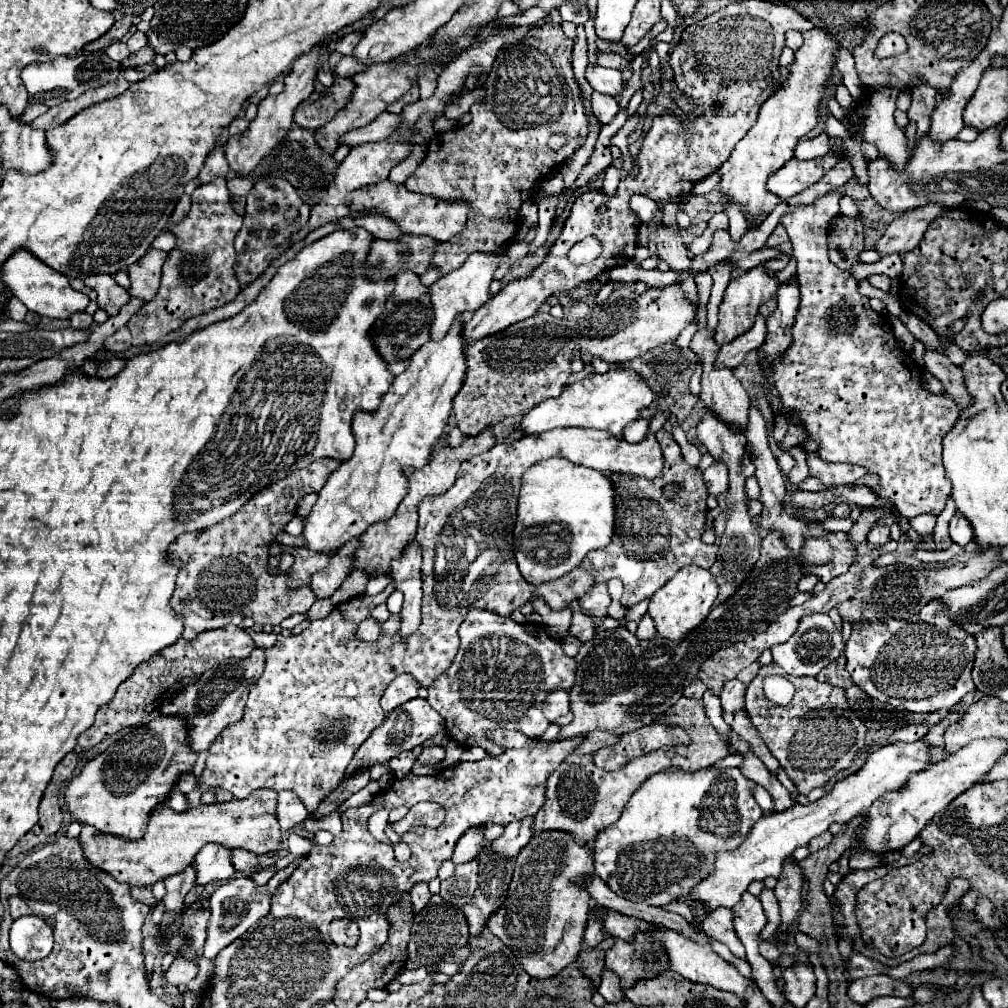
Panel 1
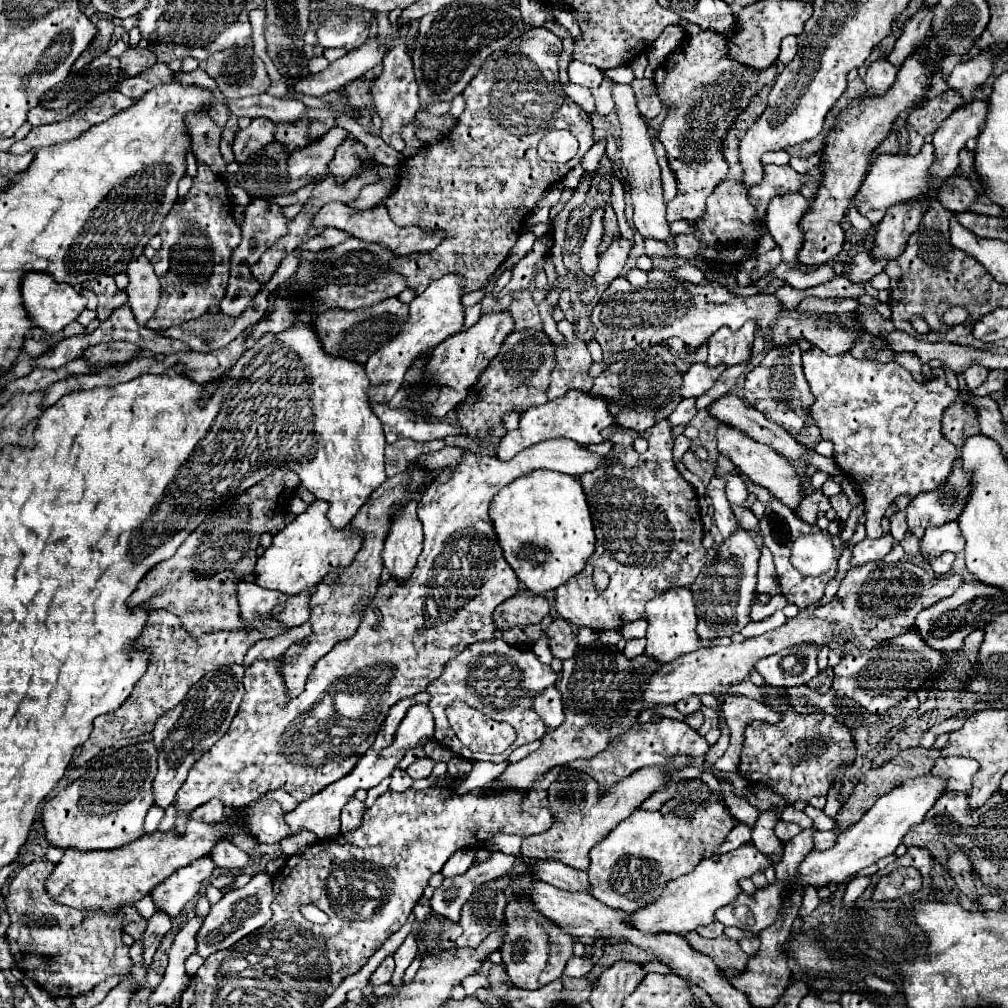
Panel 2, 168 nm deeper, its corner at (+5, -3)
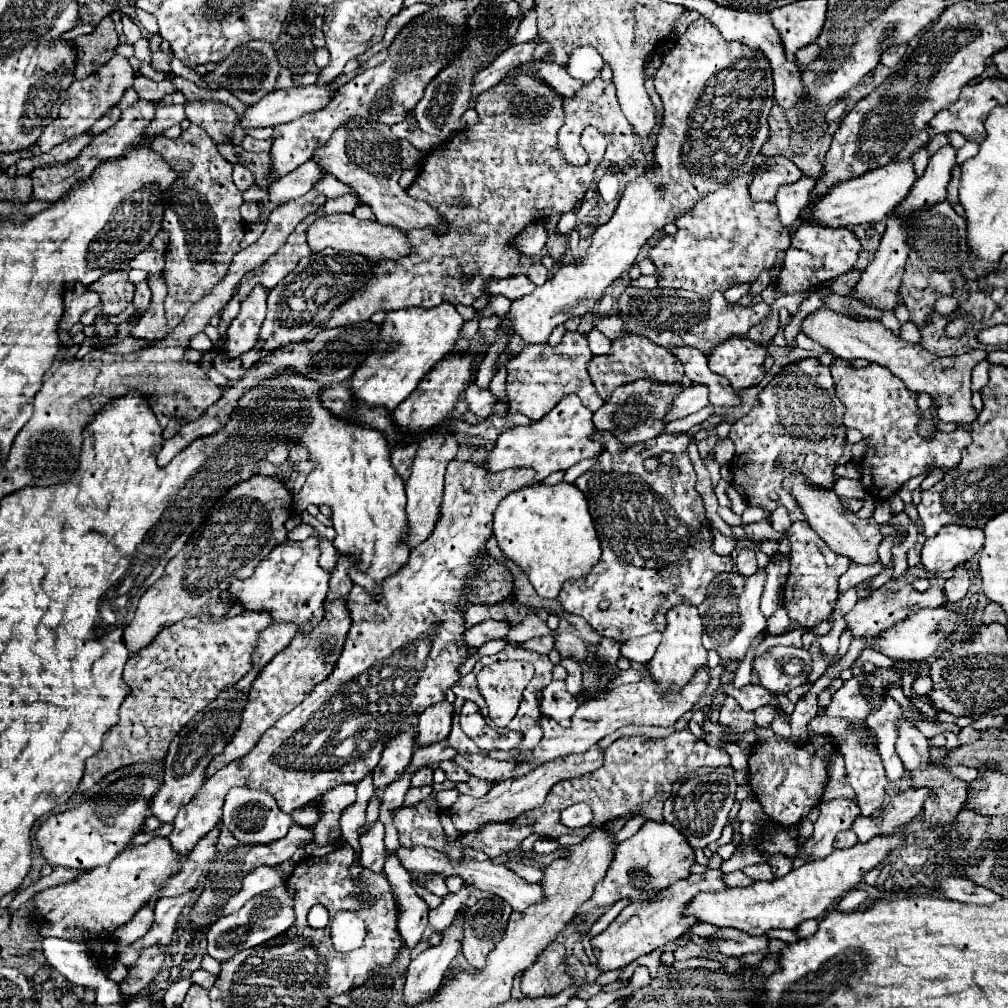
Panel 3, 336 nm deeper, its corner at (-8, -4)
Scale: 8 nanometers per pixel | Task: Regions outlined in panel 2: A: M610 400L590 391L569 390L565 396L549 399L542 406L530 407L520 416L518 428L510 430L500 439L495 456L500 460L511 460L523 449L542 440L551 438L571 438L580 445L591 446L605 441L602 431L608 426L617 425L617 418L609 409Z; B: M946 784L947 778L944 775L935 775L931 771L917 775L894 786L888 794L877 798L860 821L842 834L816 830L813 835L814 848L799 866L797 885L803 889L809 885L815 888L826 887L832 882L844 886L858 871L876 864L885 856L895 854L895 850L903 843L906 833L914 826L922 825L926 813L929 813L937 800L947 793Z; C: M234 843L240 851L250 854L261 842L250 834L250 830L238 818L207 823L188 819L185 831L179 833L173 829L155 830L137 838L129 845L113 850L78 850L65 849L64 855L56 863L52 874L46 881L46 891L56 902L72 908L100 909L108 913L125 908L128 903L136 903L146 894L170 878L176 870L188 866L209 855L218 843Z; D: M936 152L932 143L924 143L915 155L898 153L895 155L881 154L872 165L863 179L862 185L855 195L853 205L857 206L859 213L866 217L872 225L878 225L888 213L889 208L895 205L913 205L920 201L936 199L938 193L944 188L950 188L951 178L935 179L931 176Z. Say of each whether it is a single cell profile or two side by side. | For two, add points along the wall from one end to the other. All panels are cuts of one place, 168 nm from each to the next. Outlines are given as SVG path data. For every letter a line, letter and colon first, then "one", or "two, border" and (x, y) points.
A: one
B: two, border (837, 835), (831, 846), (826, 849), (813, 850)
C: one
D: one

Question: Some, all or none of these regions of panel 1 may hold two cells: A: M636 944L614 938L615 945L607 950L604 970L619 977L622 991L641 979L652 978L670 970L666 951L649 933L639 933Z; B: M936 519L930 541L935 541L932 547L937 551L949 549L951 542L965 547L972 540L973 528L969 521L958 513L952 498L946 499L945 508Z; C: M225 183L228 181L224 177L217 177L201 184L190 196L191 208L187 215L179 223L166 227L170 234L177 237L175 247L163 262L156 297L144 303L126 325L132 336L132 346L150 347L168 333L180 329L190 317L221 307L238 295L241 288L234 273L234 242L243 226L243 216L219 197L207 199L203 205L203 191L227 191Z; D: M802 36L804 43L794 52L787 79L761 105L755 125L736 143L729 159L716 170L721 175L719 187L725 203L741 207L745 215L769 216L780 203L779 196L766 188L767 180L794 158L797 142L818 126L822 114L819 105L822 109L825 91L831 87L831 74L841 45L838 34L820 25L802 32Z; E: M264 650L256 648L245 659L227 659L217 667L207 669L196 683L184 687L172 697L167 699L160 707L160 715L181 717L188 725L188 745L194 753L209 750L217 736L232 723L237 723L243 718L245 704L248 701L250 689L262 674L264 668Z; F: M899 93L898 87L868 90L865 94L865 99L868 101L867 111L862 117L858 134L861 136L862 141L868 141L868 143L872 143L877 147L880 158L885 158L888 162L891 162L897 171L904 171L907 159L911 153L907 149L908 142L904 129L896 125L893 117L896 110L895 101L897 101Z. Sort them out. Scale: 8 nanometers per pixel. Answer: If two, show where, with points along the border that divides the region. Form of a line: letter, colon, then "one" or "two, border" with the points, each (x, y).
A: one
B: two, border (957, 513), (948, 521), (948, 537), (952, 541)
C: one
D: one
E: one
F: one

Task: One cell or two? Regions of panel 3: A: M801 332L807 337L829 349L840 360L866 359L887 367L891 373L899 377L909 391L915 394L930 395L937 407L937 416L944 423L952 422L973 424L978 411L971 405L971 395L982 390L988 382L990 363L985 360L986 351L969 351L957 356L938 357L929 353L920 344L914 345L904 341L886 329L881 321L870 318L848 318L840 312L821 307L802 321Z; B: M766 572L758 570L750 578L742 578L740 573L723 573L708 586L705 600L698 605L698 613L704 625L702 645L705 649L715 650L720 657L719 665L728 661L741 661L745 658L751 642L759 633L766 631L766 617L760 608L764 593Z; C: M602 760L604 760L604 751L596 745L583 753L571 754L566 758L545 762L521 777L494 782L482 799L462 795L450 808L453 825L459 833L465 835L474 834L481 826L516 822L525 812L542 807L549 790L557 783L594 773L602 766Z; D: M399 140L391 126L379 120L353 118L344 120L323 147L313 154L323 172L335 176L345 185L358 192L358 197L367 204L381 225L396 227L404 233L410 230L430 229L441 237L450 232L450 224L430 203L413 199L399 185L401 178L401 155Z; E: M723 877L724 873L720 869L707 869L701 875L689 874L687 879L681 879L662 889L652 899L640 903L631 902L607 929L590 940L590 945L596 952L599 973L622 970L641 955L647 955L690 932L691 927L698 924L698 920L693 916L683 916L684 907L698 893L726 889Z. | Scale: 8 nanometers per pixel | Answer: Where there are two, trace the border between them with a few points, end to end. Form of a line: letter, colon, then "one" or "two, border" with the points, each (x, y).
A: two, border (984, 360), (981, 359), (971, 370), (970, 389), (972, 391)
B: one
C: one
D: one
E: one

